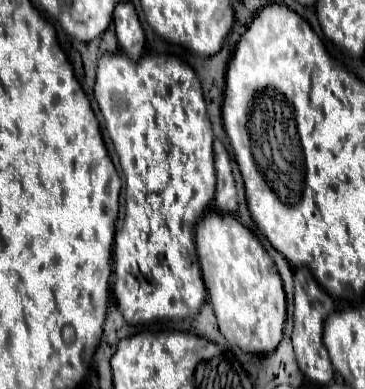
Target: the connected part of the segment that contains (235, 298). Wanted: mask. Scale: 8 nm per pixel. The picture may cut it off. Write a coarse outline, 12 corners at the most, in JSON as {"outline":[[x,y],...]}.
{"outline":[[233,214],[195,246],[223,338],[271,354],[283,338],[275,262]]}

